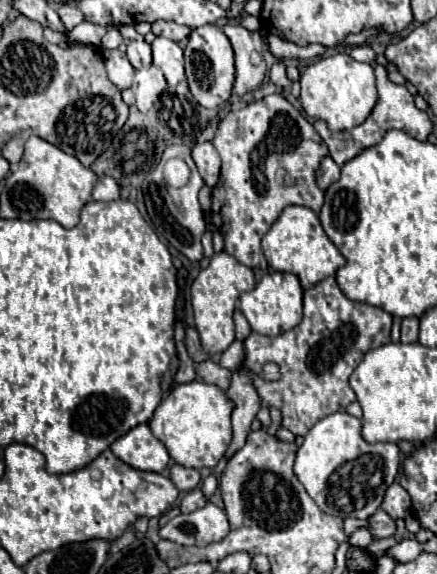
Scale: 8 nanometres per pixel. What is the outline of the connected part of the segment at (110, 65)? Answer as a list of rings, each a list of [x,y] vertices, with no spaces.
[[[104,51],[104,63],[108,69],[108,77],[110,81],[118,87],[118,89],[128,89],[132,85],[132,75],[134,75],[134,67],[130,65],[128,57],[118,51]]]

